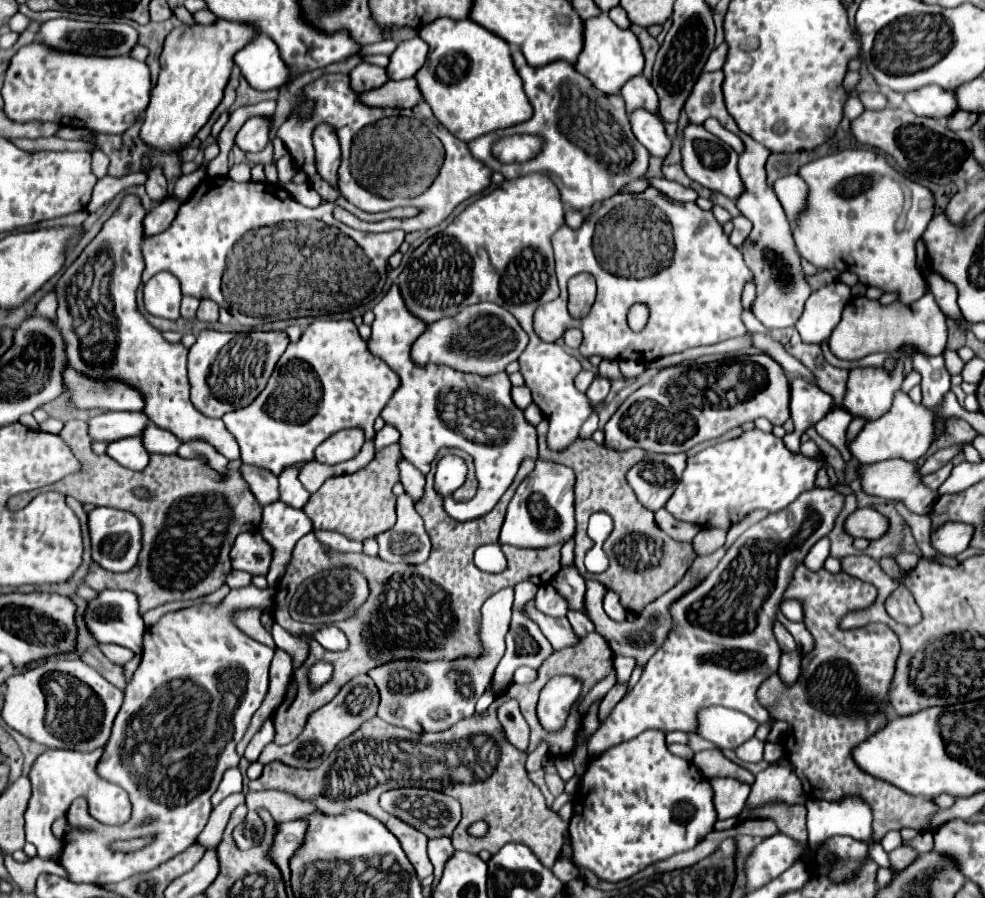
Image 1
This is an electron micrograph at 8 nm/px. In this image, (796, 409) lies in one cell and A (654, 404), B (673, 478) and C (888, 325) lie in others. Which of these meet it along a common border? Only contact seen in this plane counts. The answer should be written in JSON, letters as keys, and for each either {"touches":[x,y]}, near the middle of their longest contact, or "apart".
{"A":{"touches":[789,397]},"B":"apart","C":"apart"}

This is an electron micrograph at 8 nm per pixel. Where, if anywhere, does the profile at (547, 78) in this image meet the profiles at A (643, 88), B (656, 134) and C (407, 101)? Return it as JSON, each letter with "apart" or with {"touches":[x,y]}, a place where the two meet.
{"A":{"touches":[624,104]},"B":{"touches":[636,137]},"C":"apart"}

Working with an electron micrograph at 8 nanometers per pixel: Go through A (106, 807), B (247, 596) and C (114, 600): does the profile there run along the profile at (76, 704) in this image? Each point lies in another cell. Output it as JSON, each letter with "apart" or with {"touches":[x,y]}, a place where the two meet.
{"A":{"touches":[75,749]},"B":{"touches":[115,718]},"C":"apart"}

